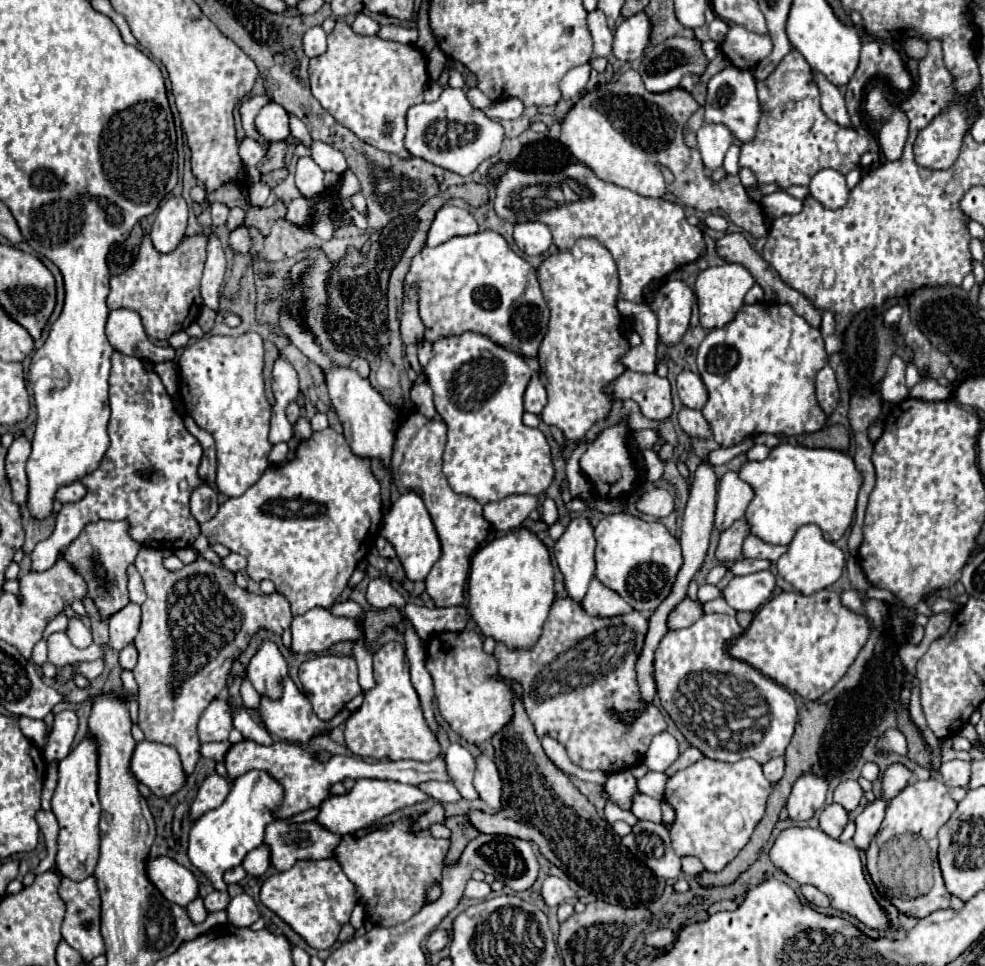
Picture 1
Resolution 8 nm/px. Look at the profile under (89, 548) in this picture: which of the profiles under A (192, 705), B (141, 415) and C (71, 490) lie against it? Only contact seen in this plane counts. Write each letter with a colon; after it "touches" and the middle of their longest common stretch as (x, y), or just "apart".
A: touches (136, 555)
B: touches (110, 520)
C: apart

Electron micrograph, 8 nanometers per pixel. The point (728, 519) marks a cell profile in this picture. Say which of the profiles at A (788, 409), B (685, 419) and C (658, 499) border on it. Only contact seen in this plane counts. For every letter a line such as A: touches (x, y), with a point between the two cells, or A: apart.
A: apart
B: apart
C: apart

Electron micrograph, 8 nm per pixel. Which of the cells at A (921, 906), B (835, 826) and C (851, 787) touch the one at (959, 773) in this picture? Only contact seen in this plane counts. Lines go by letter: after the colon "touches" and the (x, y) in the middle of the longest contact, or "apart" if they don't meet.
A: touches (943, 783)
B: apart
C: apart

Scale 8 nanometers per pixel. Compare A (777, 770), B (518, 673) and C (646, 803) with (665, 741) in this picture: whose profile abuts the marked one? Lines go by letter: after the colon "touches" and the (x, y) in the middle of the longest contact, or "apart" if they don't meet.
A: apart
B: touches (650, 743)
C: apart

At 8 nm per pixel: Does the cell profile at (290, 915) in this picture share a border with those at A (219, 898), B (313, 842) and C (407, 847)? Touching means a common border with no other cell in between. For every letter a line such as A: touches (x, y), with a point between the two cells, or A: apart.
A: apart
B: touches (305, 859)
C: touches (347, 877)

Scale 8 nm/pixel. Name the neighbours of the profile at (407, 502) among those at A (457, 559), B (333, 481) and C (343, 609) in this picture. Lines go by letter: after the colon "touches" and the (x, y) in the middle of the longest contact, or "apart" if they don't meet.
A: touches (433, 525)
B: touches (380, 524)
C: apart

